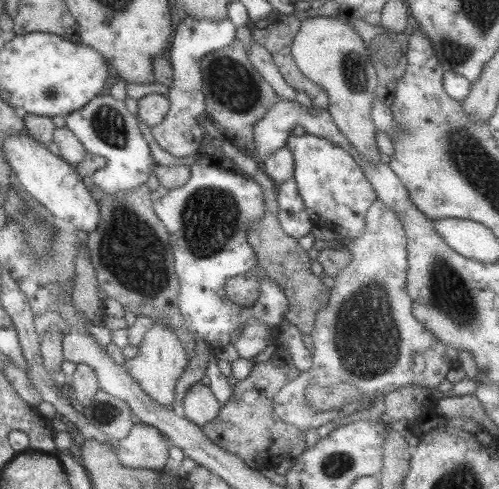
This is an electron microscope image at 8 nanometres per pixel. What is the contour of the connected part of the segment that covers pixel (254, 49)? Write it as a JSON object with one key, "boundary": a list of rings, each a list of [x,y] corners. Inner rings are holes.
{"boundary":[[[251,40],[246,48],[246,55],[250,60],[250,64],[264,78],[264,81],[270,84],[279,99],[292,100],[306,107],[312,106],[312,99],[308,97],[308,94],[299,92],[286,84],[286,80],[282,78],[276,64],[272,61],[270,53],[262,45],[258,45],[256,41]]]}

